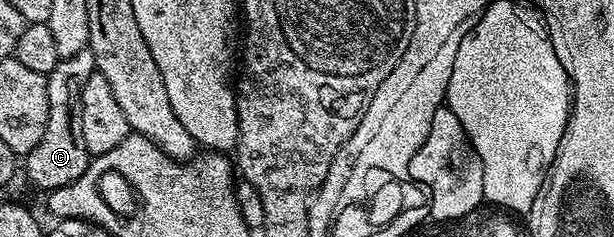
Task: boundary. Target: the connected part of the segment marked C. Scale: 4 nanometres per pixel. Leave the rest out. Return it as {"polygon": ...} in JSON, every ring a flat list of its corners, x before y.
{"polygon":[[87,48,77,52,75,56,61,59,47,76,48,80,48,112,47,128,43,128,43,136,31,152,24,155,23,174,29,177,33,186,42,192,69,186,89,167,91,155,87,152,87,144,83,144,82,92,87,79,96,71,93,53]]}

